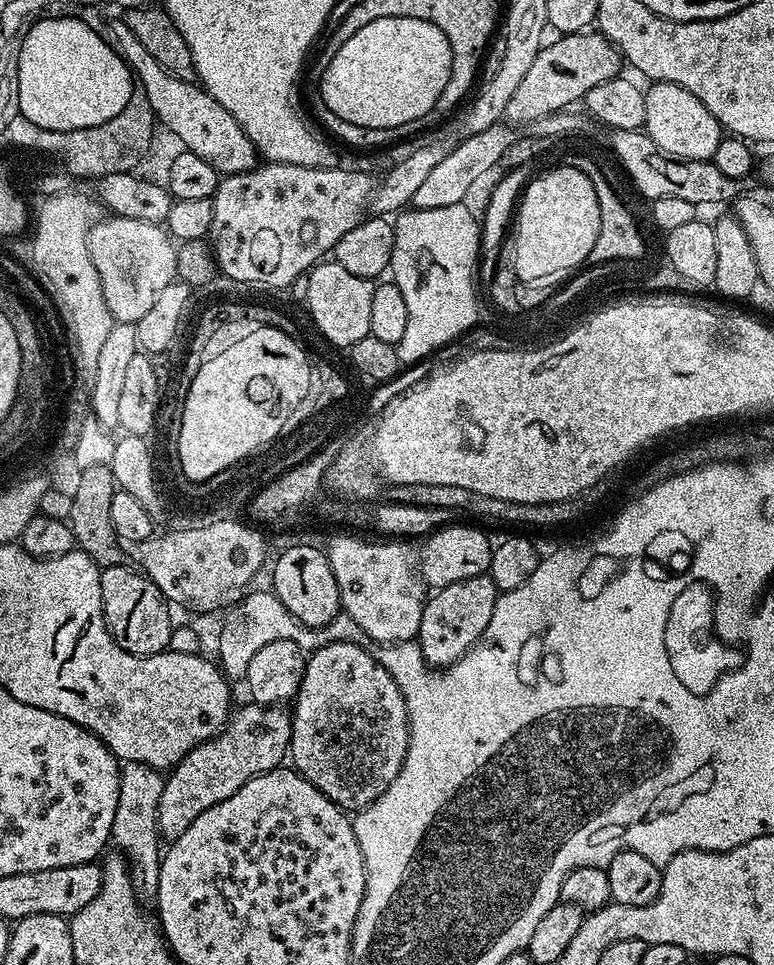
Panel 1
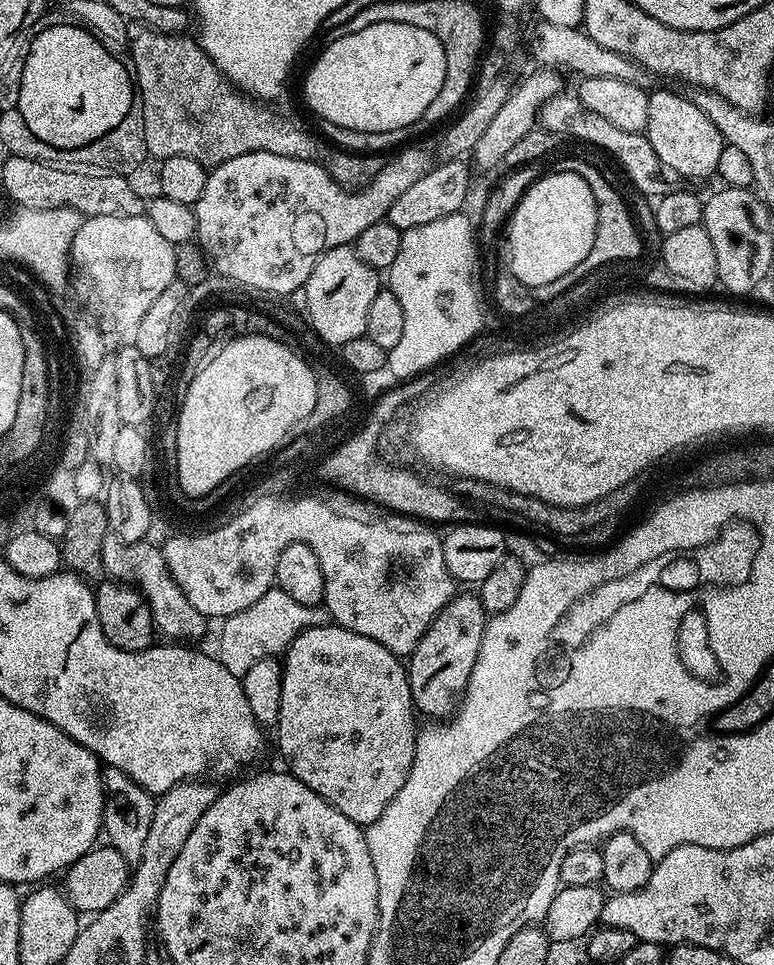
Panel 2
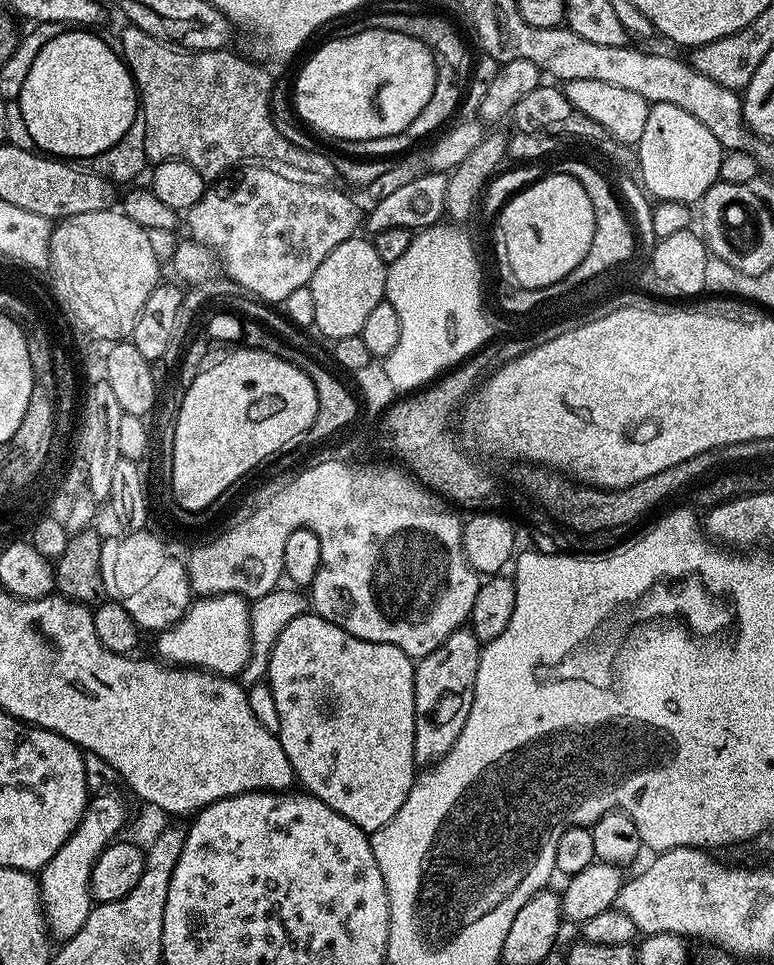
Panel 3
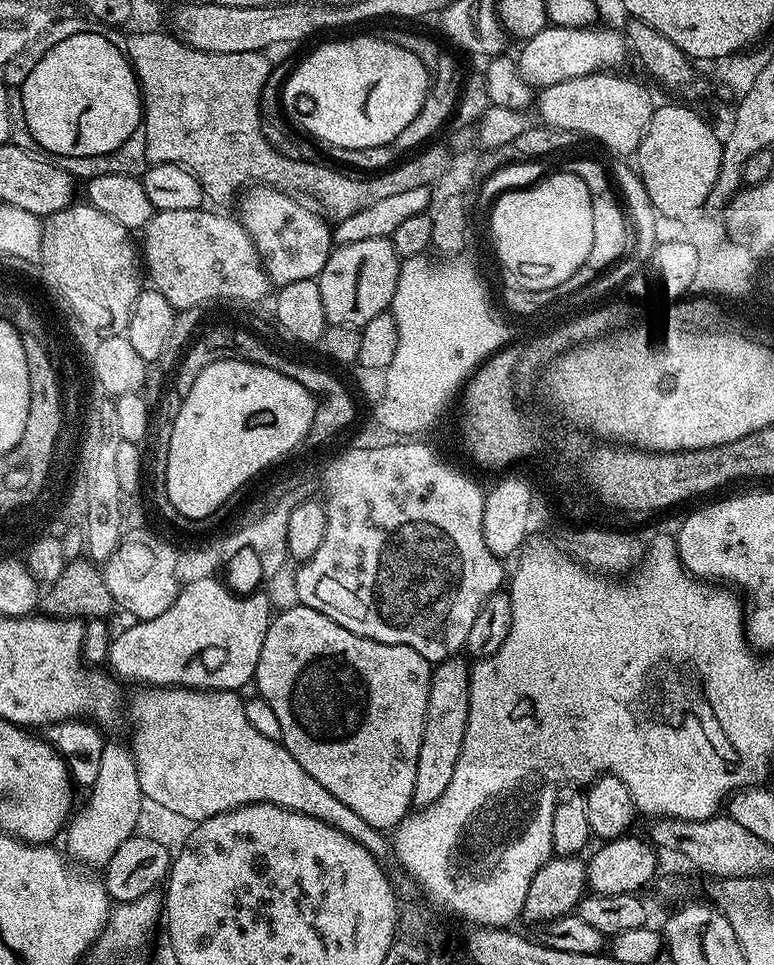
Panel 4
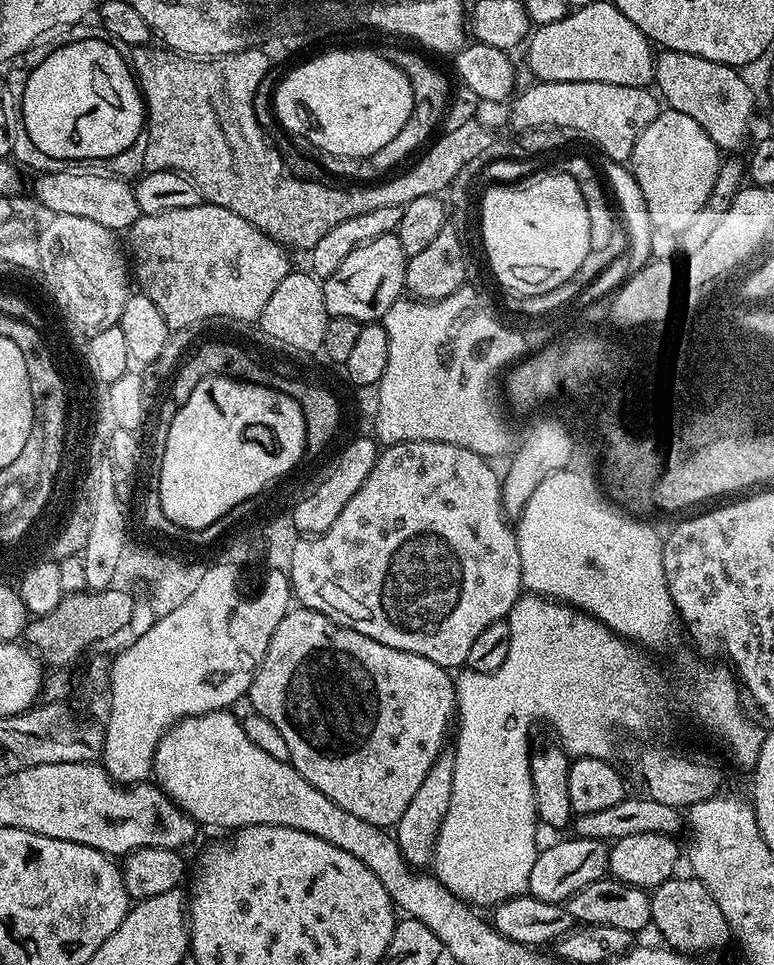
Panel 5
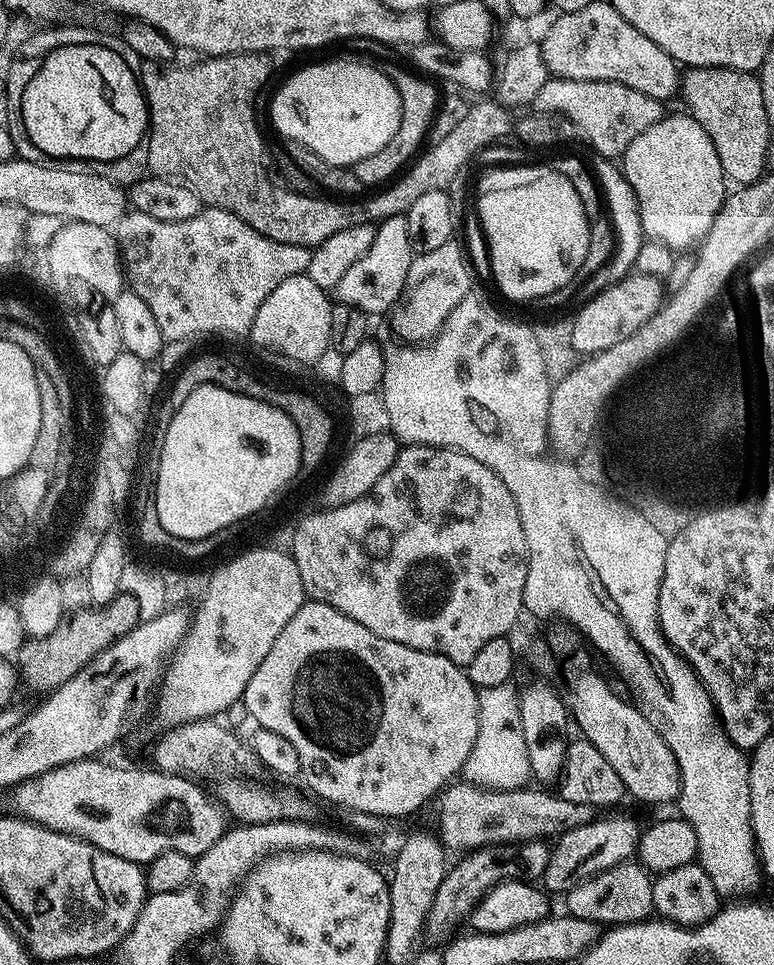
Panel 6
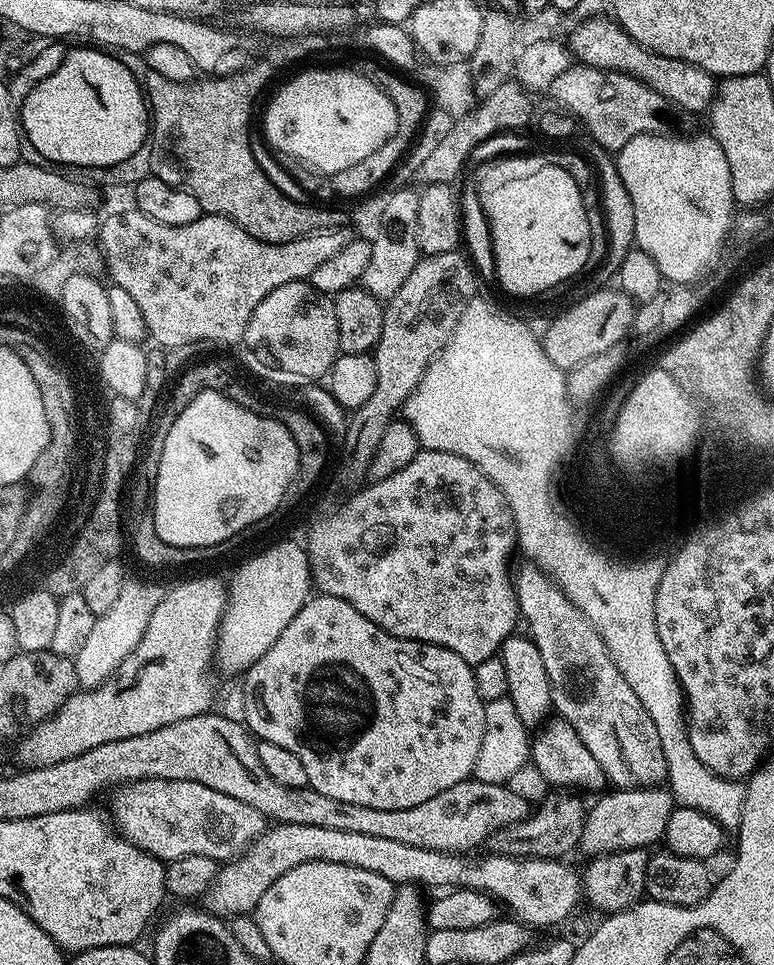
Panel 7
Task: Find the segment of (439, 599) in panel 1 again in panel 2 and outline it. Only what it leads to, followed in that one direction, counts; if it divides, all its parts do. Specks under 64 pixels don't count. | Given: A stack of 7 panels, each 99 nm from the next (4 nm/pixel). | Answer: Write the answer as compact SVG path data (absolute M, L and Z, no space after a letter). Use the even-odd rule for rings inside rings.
M476 594L453 596L438 618L434 618L406 664L412 702L421 717L433 716L443 721L459 709L468 689L474 662L478 662L478 650L482 650L484 628L488 622L489 617Z

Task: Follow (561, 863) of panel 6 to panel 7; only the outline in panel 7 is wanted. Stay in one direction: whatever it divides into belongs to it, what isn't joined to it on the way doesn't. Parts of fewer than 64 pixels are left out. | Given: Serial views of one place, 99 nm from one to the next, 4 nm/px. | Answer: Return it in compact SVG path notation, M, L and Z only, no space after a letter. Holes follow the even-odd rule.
M664 786L621 788L609 791L597 800L600 801L593 808L587 809L578 845L579 851L584 851L588 858L607 852L621 852L627 848L647 849L648 844L663 837L674 807L672 793Z

